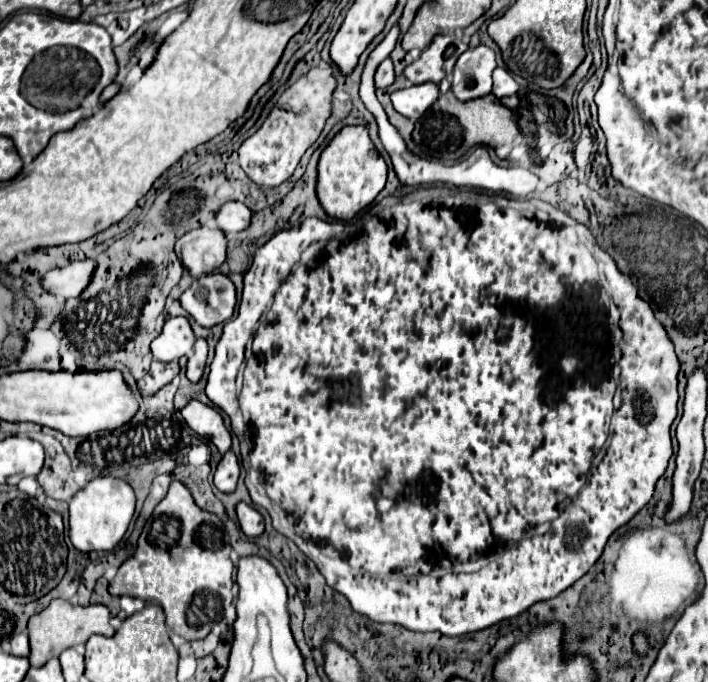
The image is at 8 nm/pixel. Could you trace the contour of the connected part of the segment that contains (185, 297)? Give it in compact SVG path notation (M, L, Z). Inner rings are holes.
M220 272L200 276L182 294L182 306L204 328L226 322L236 304L234 282Z

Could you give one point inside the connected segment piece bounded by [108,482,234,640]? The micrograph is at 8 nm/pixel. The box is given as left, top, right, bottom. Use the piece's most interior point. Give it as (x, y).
(182, 562)

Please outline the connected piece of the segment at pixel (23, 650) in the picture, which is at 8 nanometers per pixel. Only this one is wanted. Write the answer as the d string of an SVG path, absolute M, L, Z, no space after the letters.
M16 634L12 638L12 650L14 656L28 656L28 636L26 634Z

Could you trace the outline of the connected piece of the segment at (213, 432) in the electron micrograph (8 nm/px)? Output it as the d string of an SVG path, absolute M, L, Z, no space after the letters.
M190 400L184 408L182 408L182 416L186 420L186 424L200 436L204 436L206 440L210 440L220 454L224 454L226 450L230 450L232 444L232 436L224 426L224 420L220 416L220 412L208 404L202 404L200 400Z

